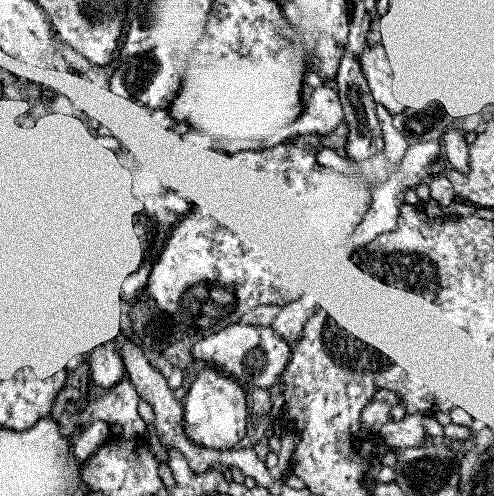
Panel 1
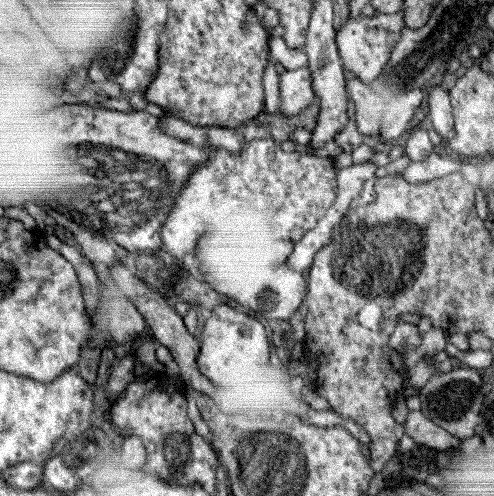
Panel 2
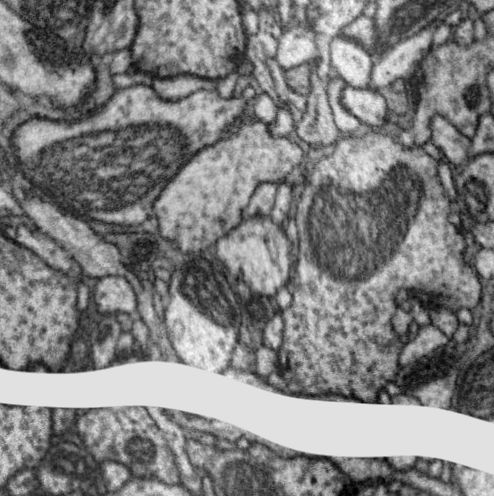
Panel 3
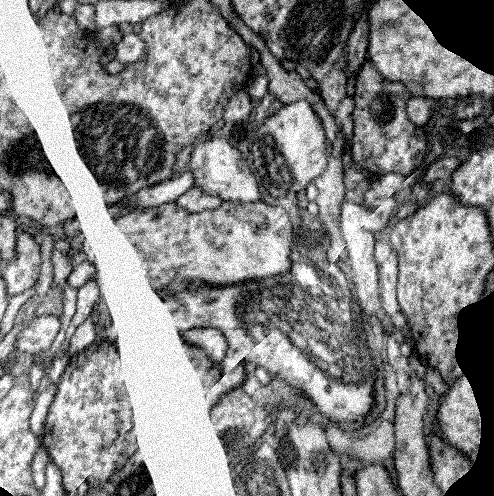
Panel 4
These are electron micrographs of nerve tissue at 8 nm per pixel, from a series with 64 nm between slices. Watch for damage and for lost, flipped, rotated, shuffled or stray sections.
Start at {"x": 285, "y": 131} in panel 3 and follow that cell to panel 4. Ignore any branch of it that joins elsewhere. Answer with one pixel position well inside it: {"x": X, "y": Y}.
{"x": 86, "y": 270}

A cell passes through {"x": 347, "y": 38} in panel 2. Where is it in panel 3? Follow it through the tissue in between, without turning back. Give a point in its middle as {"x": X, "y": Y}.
{"x": 353, "y": 64}

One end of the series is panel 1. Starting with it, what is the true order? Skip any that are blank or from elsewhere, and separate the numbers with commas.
1, 2, 4, 3

